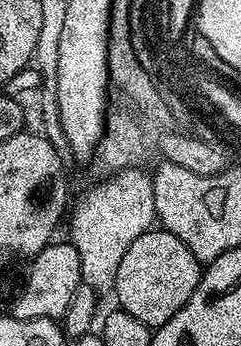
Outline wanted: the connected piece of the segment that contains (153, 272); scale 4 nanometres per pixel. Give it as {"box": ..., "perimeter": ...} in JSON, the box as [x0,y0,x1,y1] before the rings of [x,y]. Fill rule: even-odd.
{"box":[113,229,200,329],"perimeter":[[[152,229],[141,233],[141,237],[137,237],[133,245],[129,245],[125,257],[121,257],[121,266],[117,268],[117,281],[113,295],[114,298],[119,298],[118,306],[125,313],[137,317],[137,321],[154,329],[165,325],[165,321],[169,321],[169,317],[173,317],[173,313],[177,313],[177,309],[181,309],[189,301],[189,297],[193,297],[193,289],[197,289],[200,274],[199,260],[193,257],[193,253],[189,253],[189,249],[176,235],[162,229]]]}

